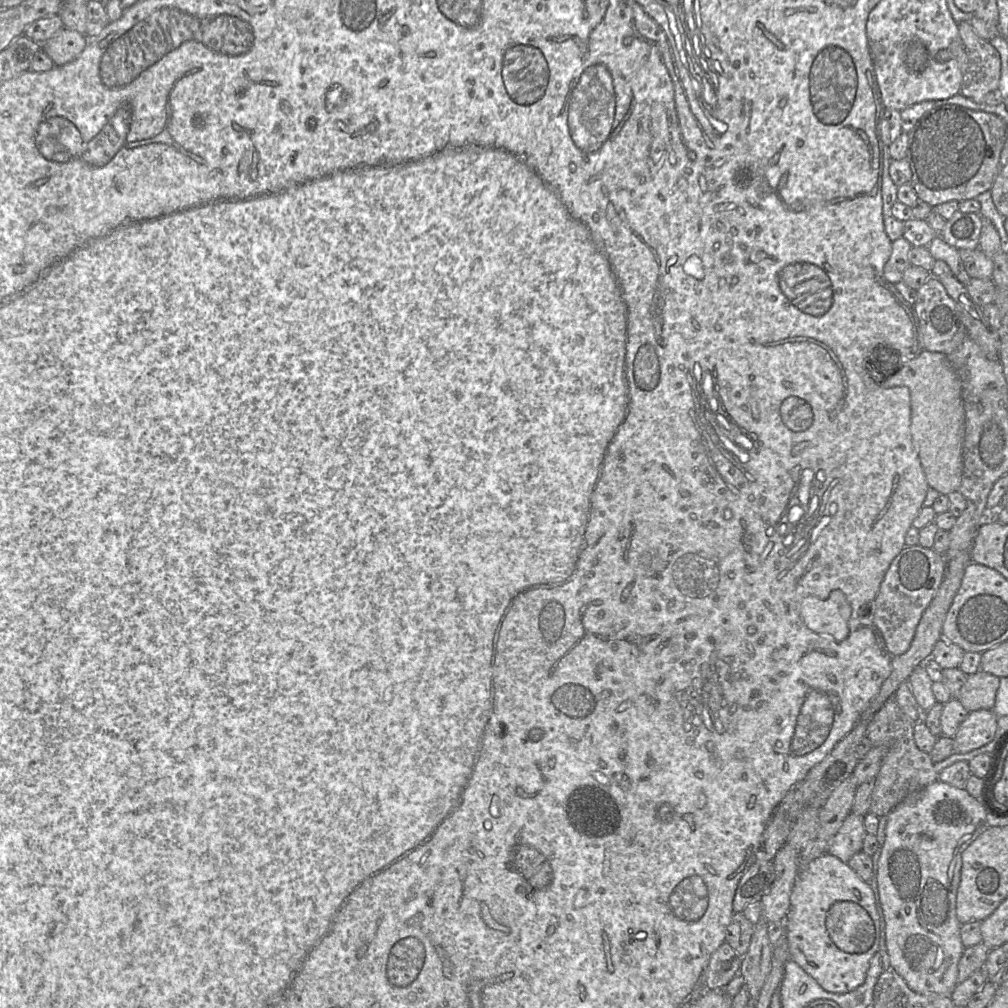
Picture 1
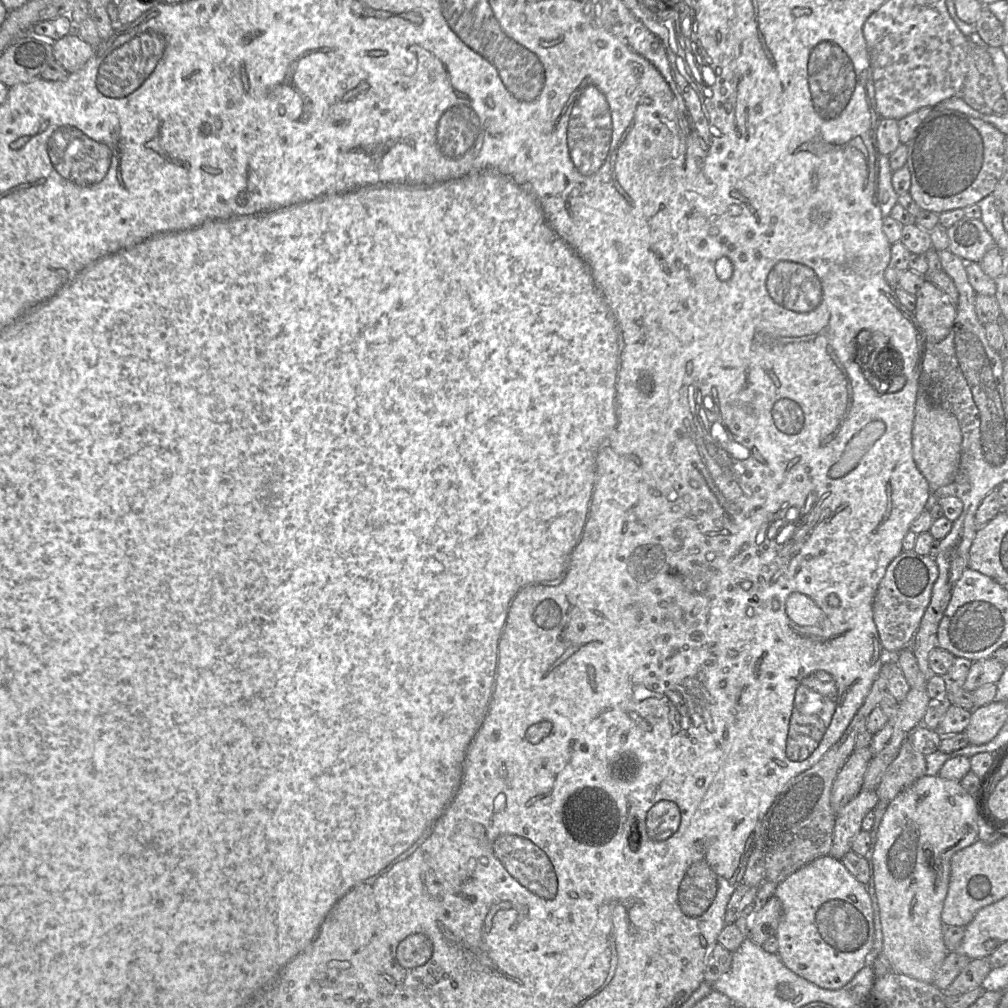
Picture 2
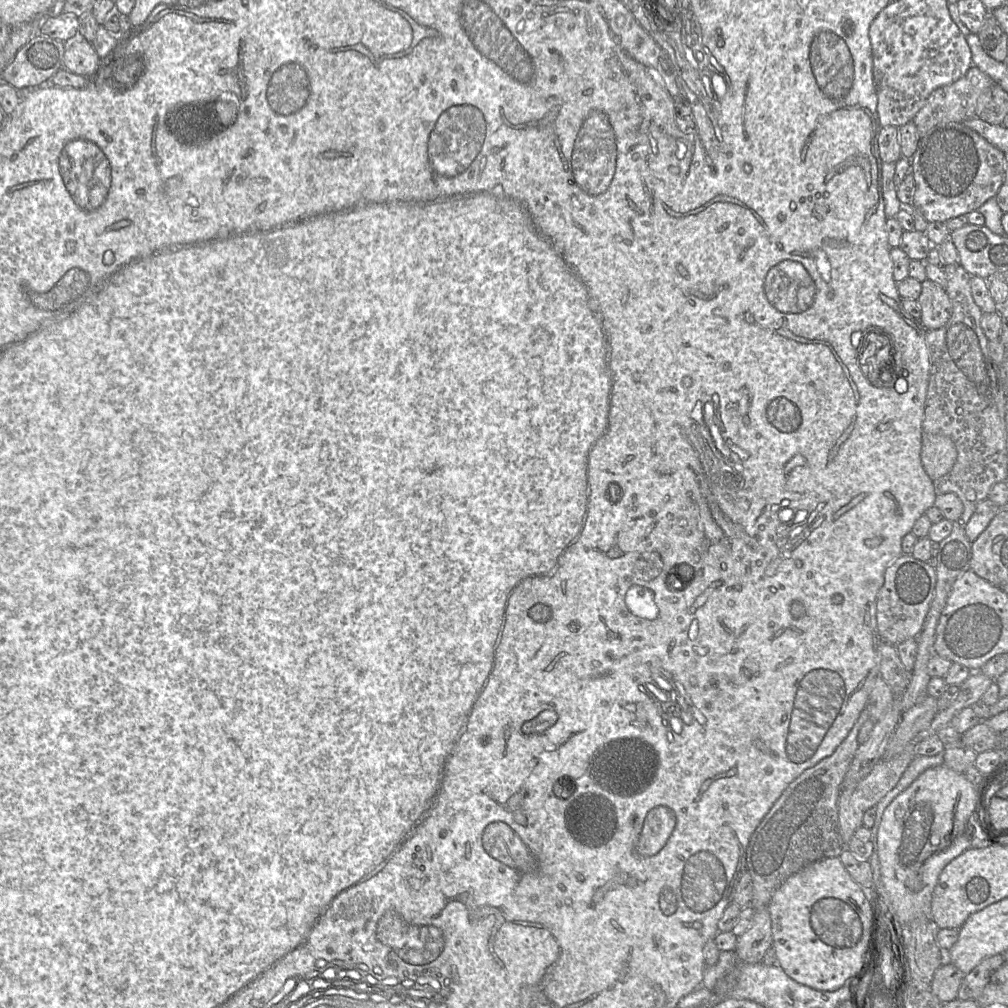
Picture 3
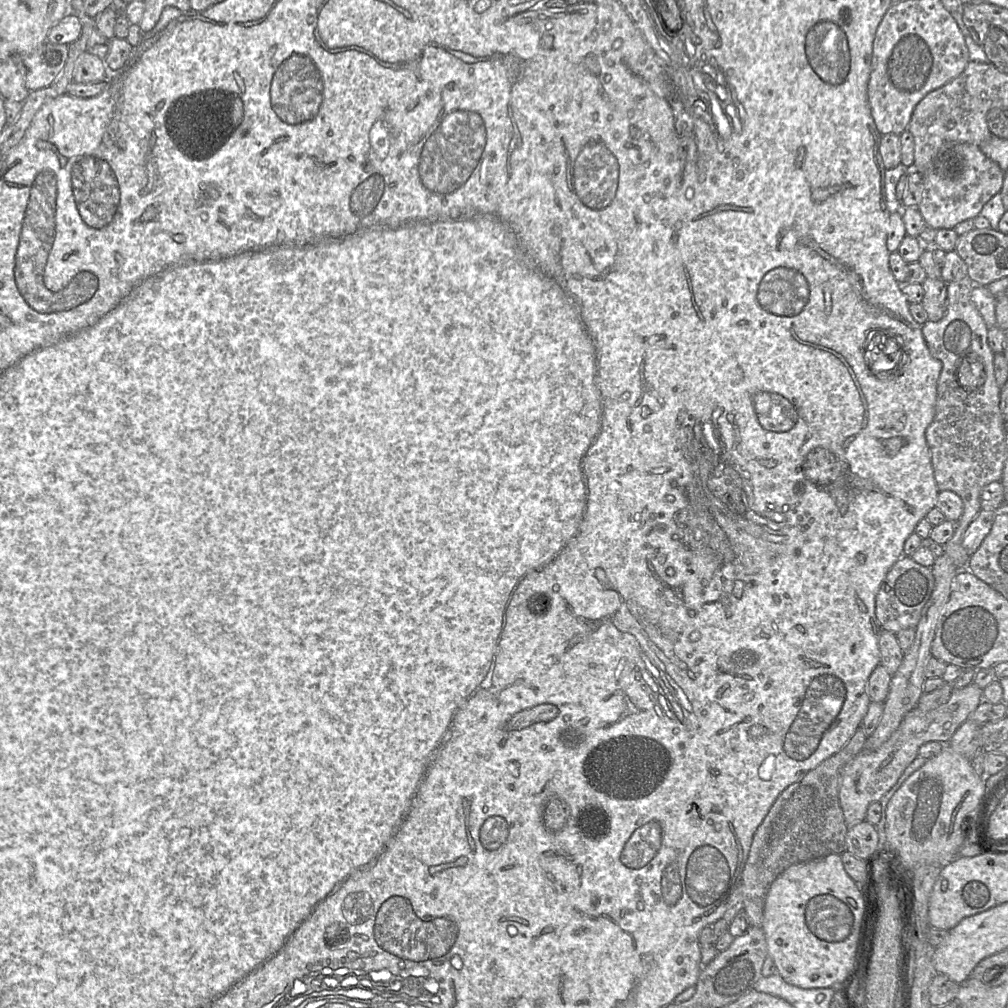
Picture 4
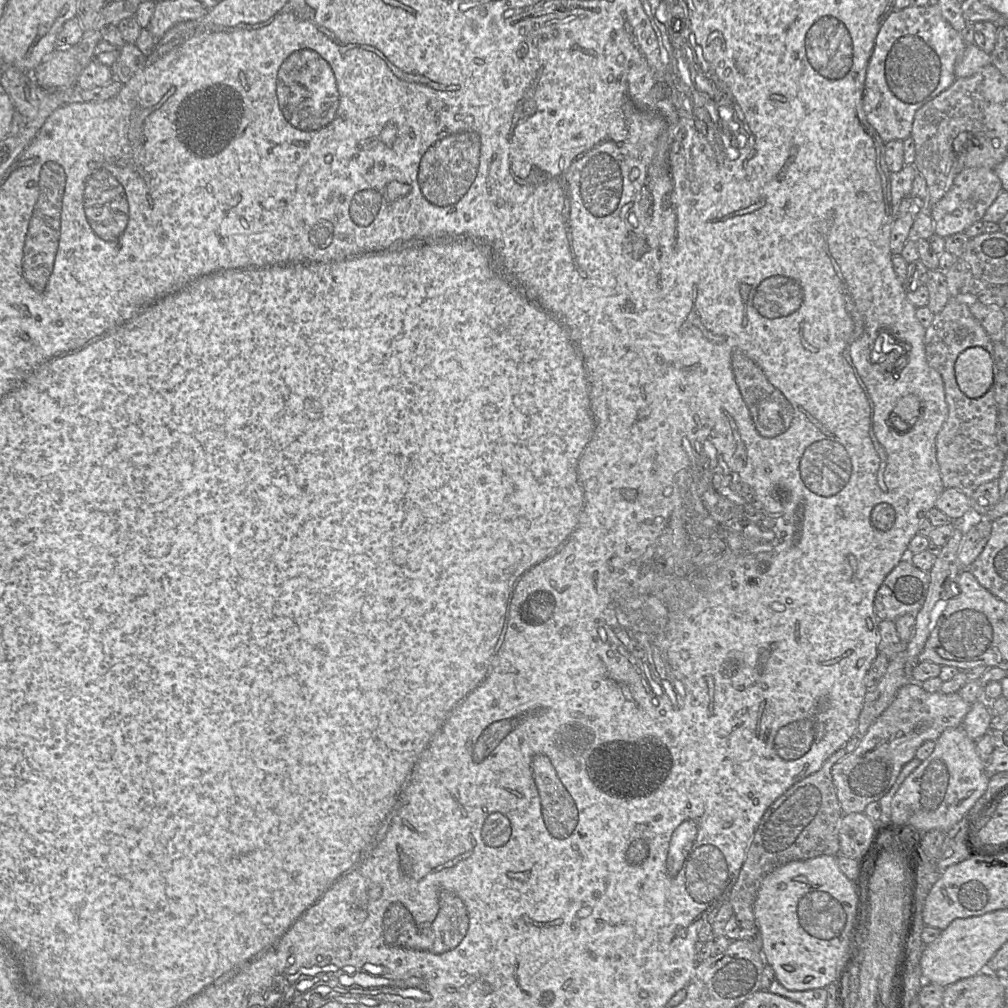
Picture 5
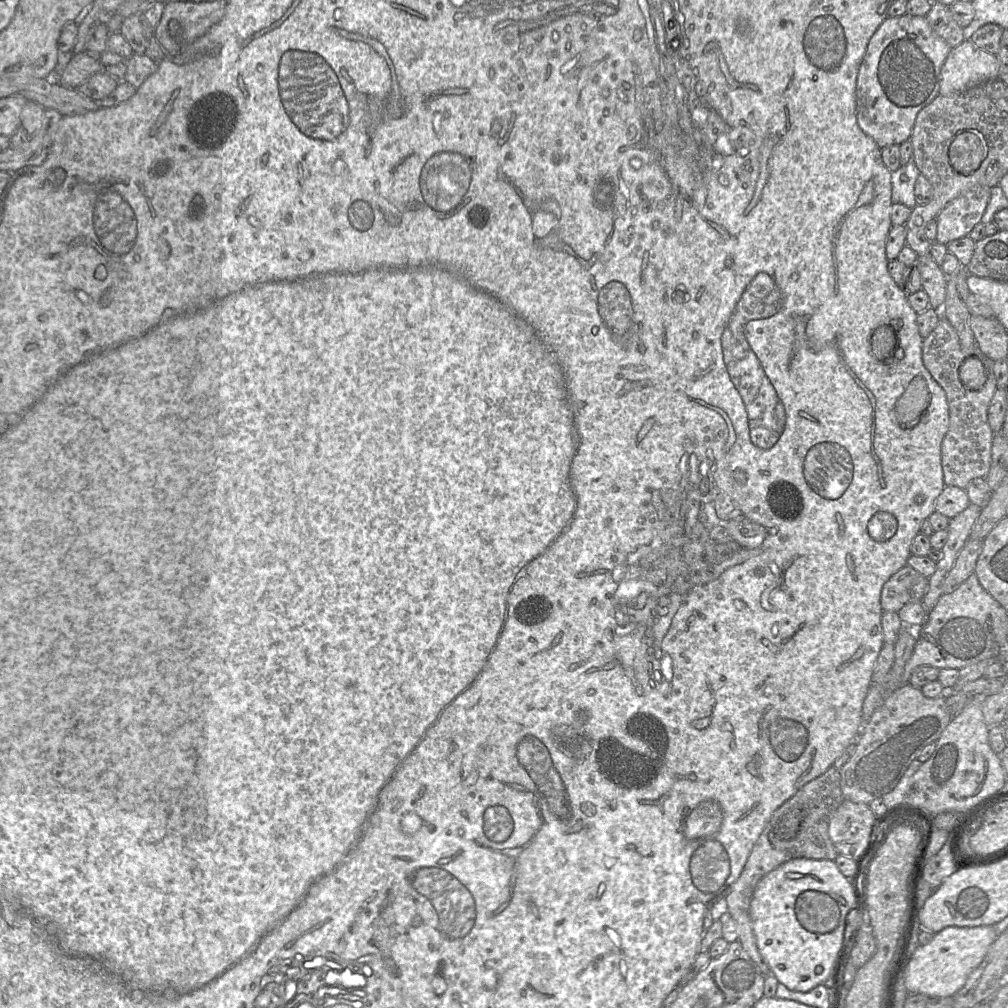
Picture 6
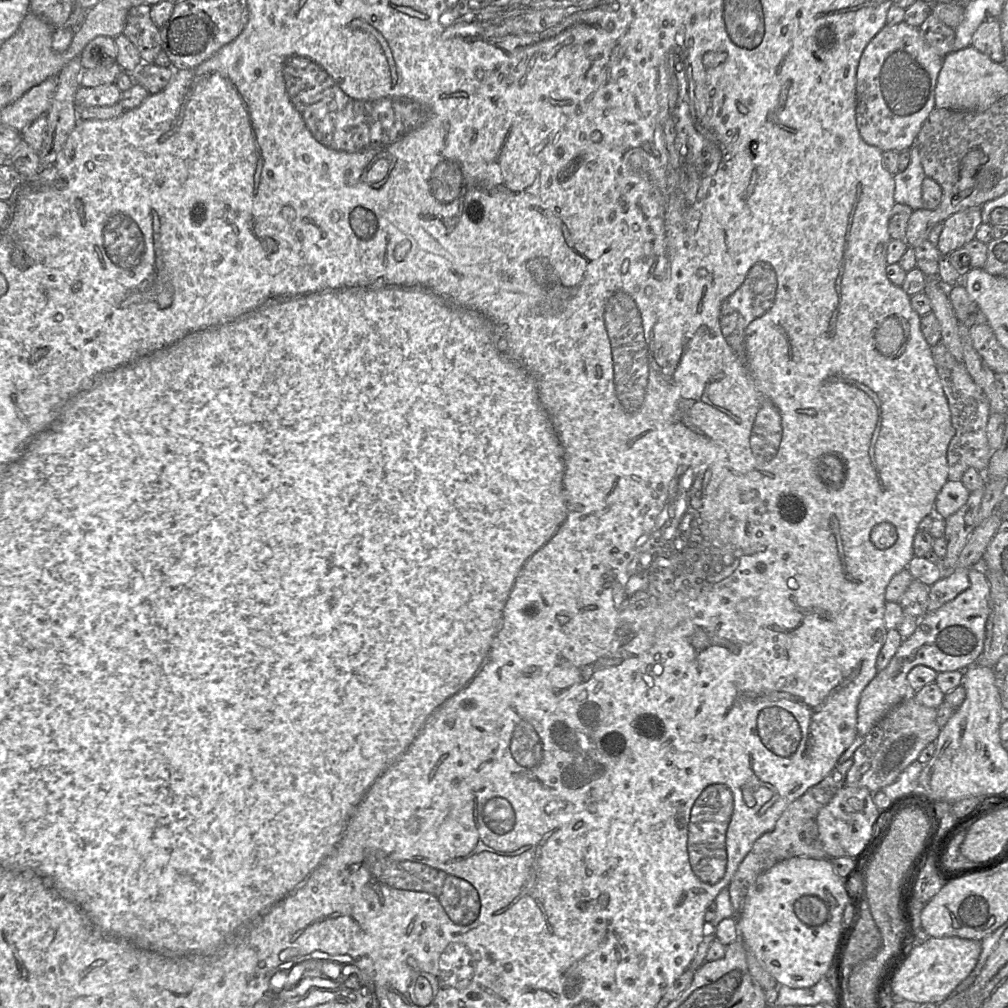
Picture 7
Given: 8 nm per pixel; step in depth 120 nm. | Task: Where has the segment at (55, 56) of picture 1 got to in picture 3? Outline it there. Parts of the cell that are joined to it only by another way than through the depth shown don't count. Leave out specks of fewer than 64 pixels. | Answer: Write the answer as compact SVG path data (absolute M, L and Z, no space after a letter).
M76 37L66 44L63 56L64 69L91 78L100 64L100 57L92 44L81 37Z

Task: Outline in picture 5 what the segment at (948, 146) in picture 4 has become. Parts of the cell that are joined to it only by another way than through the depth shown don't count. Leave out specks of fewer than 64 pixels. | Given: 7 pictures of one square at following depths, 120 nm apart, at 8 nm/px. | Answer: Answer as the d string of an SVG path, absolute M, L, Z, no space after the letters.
M984 167L962 170L948 192L930 209L935 234L946 238L964 232L975 222L981 221L1002 189L1001 180L993 170Z

